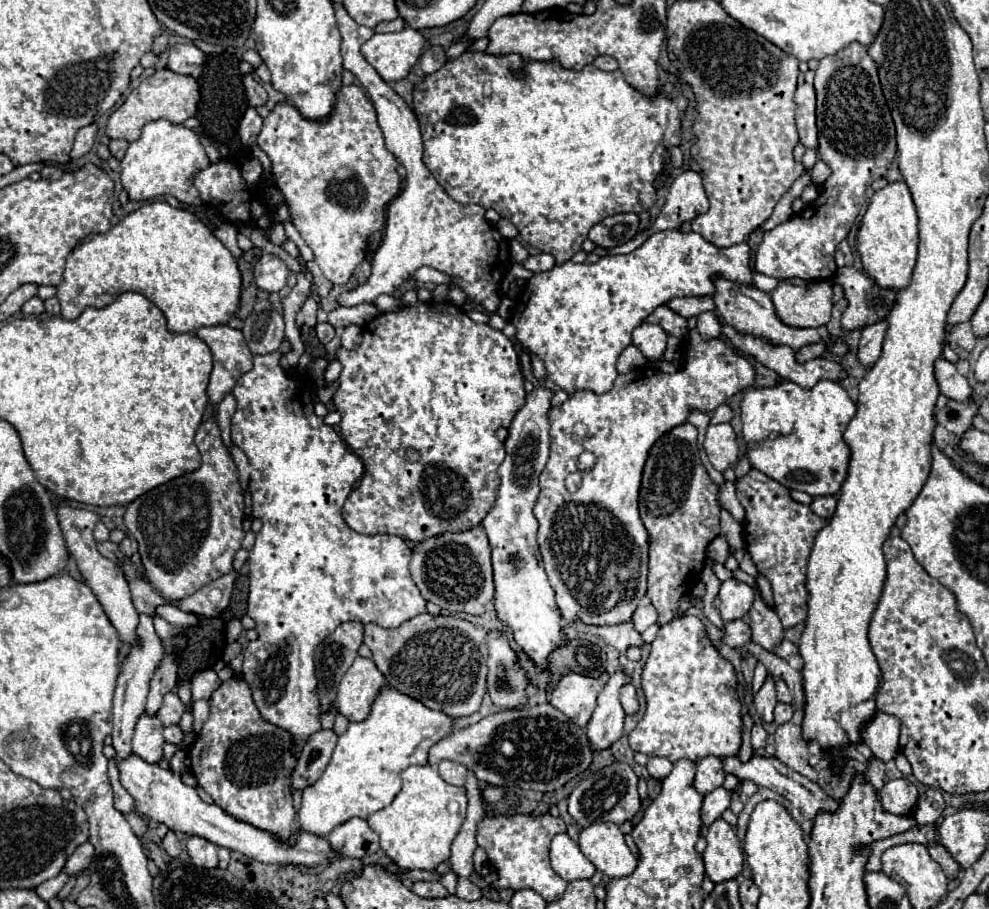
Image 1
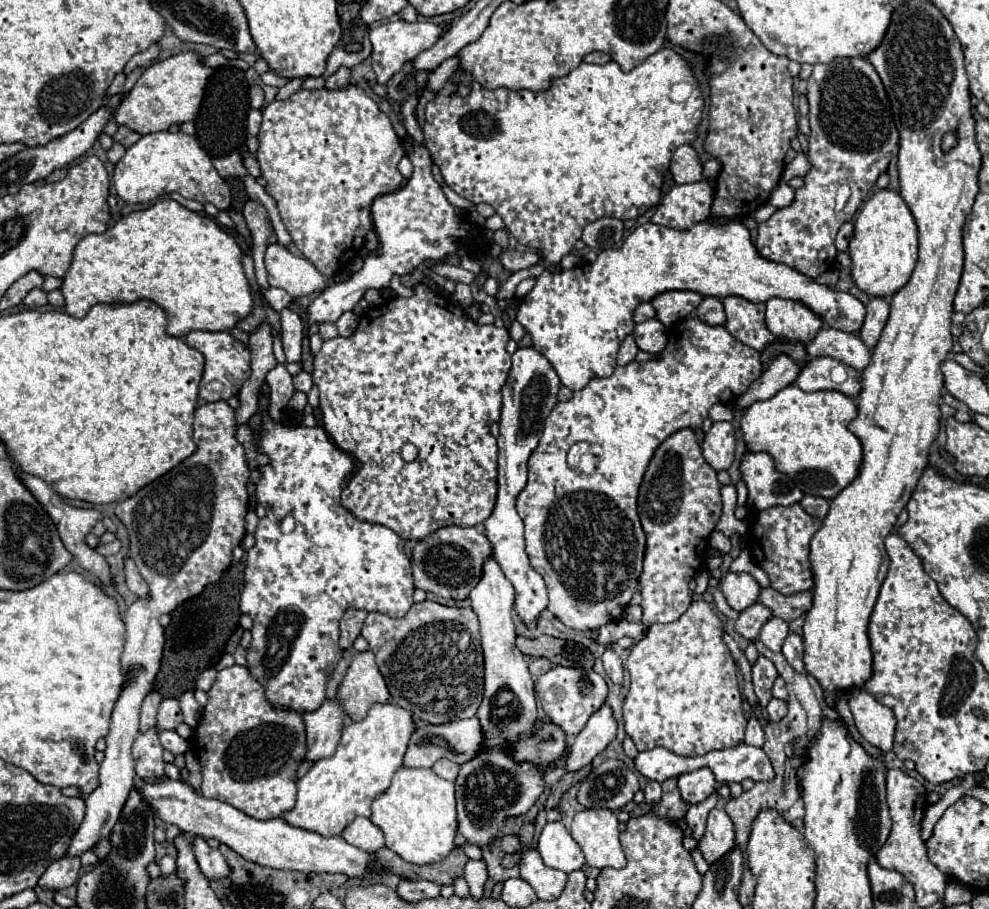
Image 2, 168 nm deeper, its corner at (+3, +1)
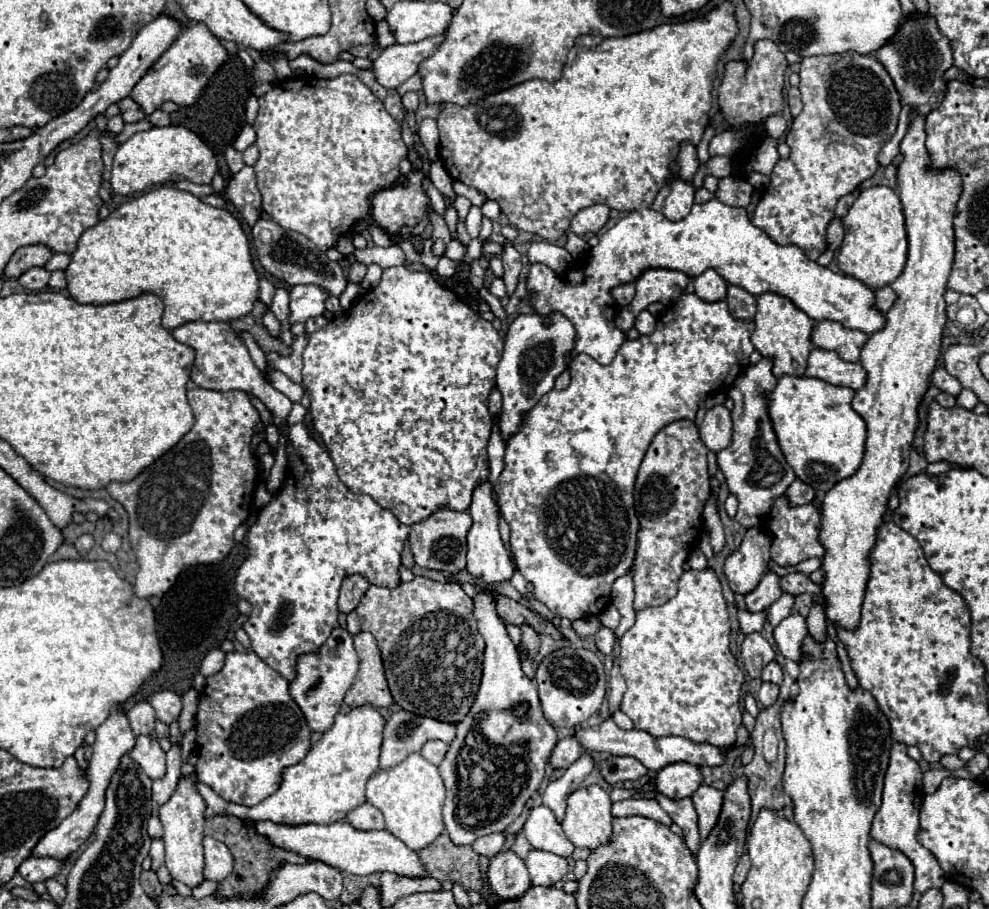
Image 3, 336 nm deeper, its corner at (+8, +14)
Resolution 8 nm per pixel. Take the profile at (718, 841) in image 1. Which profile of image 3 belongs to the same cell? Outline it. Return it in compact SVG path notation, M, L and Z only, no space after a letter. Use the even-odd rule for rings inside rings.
M702 784L694 796L692 802L696 806L698 812L698 830L700 830L700 838L706 840L708 834L712 832L712 828L718 822L718 816L722 812L722 804L724 804L724 794L712 786Z

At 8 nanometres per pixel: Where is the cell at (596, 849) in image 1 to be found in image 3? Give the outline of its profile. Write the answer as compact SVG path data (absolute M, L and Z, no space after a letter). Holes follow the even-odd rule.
M600 786L580 788L570 794L566 816L562 820L564 834L578 848L598 848L610 844L612 814L610 796Z

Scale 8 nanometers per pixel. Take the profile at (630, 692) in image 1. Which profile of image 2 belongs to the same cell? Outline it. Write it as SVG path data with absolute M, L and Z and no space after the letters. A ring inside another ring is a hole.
M607 647L601 659L603 659L603 667L605 667L607 675L611 677L611 681L617 683L617 685L623 683L623 663L621 663L621 657L611 647Z

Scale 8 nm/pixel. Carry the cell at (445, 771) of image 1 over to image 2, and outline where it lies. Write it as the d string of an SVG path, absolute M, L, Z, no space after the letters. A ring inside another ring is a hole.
M439 759L439 761L433 765L433 771L435 771L439 777L443 777L443 779L453 781L453 779L457 777L459 765L453 763L453 761L449 761L449 759Z

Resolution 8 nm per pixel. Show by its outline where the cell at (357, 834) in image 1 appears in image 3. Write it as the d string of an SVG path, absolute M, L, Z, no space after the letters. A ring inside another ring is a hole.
M364 802L362 806L350 810L344 818L348 824L352 824L356 830L382 830L384 828L384 816L378 808Z

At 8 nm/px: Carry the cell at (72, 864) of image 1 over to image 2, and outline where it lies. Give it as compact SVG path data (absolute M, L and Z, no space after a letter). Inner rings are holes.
M79 857L57 859L45 869L45 873L39 877L37 885L43 889L49 889L49 891L61 891L65 887L71 887L77 881L79 867L81 867Z

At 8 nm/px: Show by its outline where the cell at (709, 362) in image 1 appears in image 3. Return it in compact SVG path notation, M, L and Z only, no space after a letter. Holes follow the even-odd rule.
M682 294L680 300L668 310L668 314L664 314L658 320L658 330L650 336L640 336L636 340L626 340L616 358L612 360L612 364L602 366L598 364L594 358L590 358L588 354L578 354L572 362L570 362L570 376L572 382L566 390L550 390L548 394L542 396L542 400L524 416L524 424L520 428L518 434L514 434L508 444L506 444L506 456L504 456L504 470L498 478L496 484L496 492L498 492L498 504L500 510L506 518L506 522L510 524L510 544L512 544L512 552L514 552L514 560L518 564L518 570L522 572L522 576L534 586L534 596L536 600L540 600L542 604L546 604L556 616L560 618L568 618L568 620L578 620L584 616L598 616L608 604L610 604L610 590L612 584L616 582L616 578L624 576L630 572L632 562L634 562L634 554L636 554L636 534L640 530L636 512L634 512L634 480L636 480L636 472L638 466L652 442L652 438L656 436L656 432L660 428L664 428L666 424L674 422L674 420L694 420L700 402L718 390L726 390L734 376L738 376L748 364L750 364L750 354L754 352L754 344L750 342L750 336L754 332L754 322L748 320L736 320L730 316L728 306L724 300L720 302L704 302L700 300L696 294Z

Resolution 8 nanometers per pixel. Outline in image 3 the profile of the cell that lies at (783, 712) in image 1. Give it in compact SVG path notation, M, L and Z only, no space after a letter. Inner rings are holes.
M762 682L762 688L758 692L758 700L762 702L762 706L772 706L778 700L778 692L780 692L780 688L776 684Z

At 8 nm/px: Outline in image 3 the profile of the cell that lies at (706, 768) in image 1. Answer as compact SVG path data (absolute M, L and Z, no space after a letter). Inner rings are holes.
M674 762L662 768L656 774L656 786L668 798L686 798L692 796L702 784L704 776L696 764L690 762Z

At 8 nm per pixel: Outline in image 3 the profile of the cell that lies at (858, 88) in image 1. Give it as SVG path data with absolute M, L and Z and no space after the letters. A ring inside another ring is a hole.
M858 52L802 58L798 88L802 92L804 110L794 118L794 124L786 136L786 144L792 150L790 158L780 160L774 166L770 174L772 182L756 206L752 224L766 232L776 244L794 244L810 260L818 260L818 256L826 250L826 228L834 218L836 202L842 196L854 192L864 180L872 178L876 172L878 150L896 132L900 96L884 66L874 56Z

